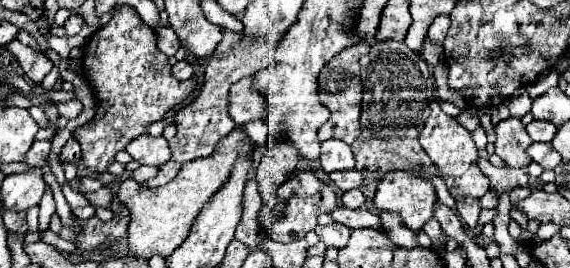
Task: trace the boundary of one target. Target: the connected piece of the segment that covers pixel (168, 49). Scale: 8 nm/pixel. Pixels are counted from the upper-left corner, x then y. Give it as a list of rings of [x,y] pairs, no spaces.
[[[160,27],[156,33],[158,33],[160,51],[166,55],[176,55],[180,41],[178,41],[178,35],[174,35],[174,29],[172,27]]]

